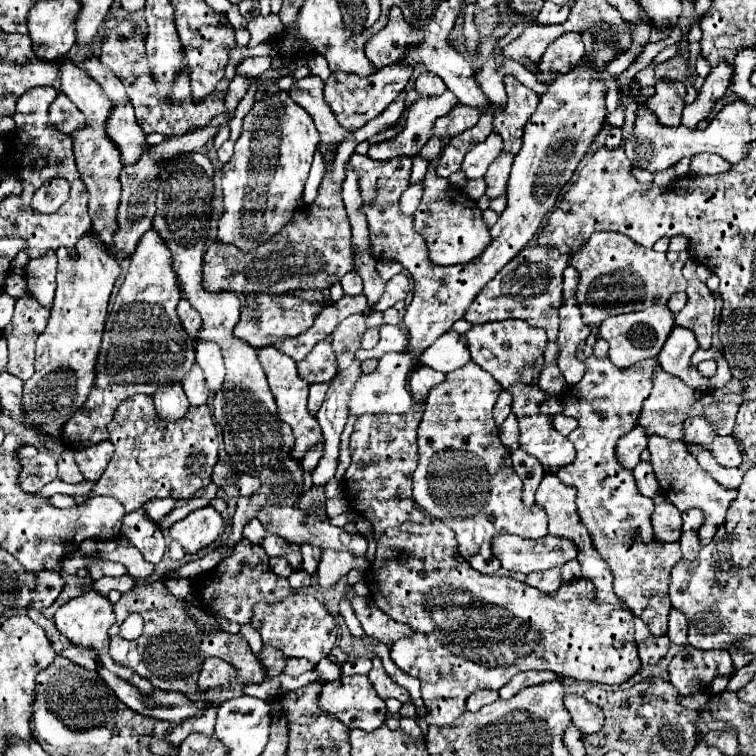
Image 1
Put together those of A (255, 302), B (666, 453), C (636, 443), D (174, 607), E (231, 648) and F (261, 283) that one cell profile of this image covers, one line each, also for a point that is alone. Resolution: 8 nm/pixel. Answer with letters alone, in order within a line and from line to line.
A
B
C
D E
F

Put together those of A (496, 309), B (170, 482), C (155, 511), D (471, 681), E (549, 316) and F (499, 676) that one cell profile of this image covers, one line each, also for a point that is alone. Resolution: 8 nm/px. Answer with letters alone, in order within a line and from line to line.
A E
B
C
D F

